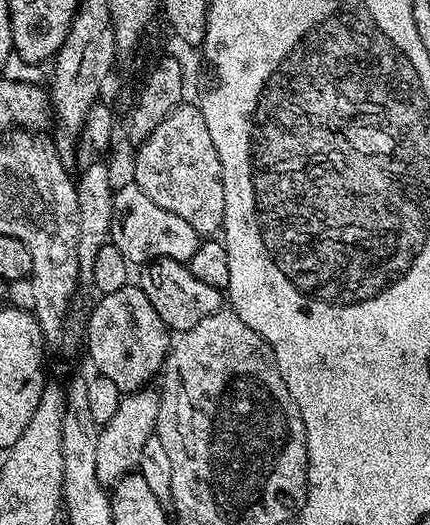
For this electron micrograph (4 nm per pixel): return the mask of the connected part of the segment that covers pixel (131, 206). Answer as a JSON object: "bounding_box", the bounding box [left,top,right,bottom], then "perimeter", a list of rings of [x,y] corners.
{"bounding_box":[109,182,202,264],"perimeter":[[[126,182],[126,186],[118,185],[113,191],[113,219],[109,229],[109,242],[112,246],[119,248],[119,252],[123,252],[130,264],[148,264],[156,258],[170,258],[176,262],[189,263],[191,256],[195,256],[195,252],[201,247],[202,235],[197,234],[195,228],[191,228],[191,224],[183,220],[183,216],[175,216],[175,212],[167,212],[167,208],[159,208],[159,204],[155,204],[151,196],[144,194],[136,182]]]}

